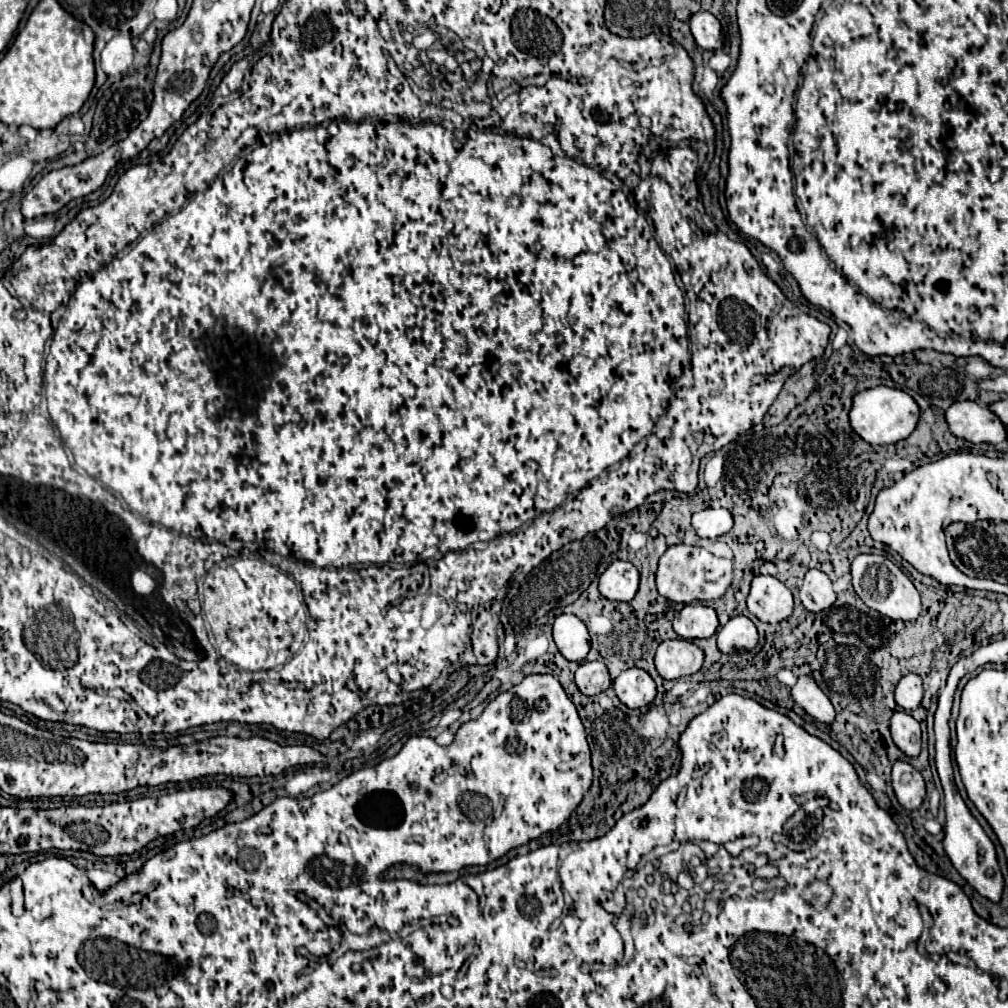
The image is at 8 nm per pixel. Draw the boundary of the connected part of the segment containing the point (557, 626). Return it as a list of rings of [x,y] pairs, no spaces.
[[[564,613],[554,621],[554,641],[558,651],[568,659],[582,663],[590,651],[590,635],[576,615]]]

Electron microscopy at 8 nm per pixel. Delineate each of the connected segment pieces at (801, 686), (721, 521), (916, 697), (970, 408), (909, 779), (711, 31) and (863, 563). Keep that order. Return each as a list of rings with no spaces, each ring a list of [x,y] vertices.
[[[802,675],[798,677],[796,685],[792,687],[792,699],[816,721],[832,723],[834,721],[834,707],[824,691],[814,683],[814,679]]]
[[[704,509],[692,515],[692,529],[702,539],[716,539],[728,533],[734,525],[734,519],[728,509]]]
[[[908,673],[900,679],[900,683],[896,685],[896,703],[906,709],[912,711],[920,705],[922,701],[922,679],[916,673]]]
[[[956,401],[946,413],[946,423],[952,435],[970,443],[1002,443],[1006,441],[1006,427],[988,409],[974,401]]]
[[[896,761],[892,765],[892,787],[904,809],[918,809],[924,801],[924,777],[916,767],[906,761]]]
[[[698,11],[690,17],[690,31],[692,31],[696,45],[702,47],[702,49],[714,51],[714,49],[720,49],[722,43],[724,43],[722,25],[708,11]]]
[[[858,555],[852,561],[852,585],[858,597],[870,607],[890,619],[916,621],[922,613],[922,603],[912,581],[886,557],[882,555]]]

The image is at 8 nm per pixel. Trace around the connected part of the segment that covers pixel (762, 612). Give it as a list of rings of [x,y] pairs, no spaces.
[[[756,575],[752,579],[748,609],[764,623],[778,623],[792,615],[792,593],[790,589],[772,575]]]

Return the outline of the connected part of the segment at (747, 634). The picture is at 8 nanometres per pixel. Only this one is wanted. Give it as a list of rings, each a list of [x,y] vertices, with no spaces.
[[[736,615],[732,617],[720,631],[718,631],[718,649],[722,653],[738,653],[738,651],[750,651],[758,643],[758,631],[756,625],[744,617]]]

